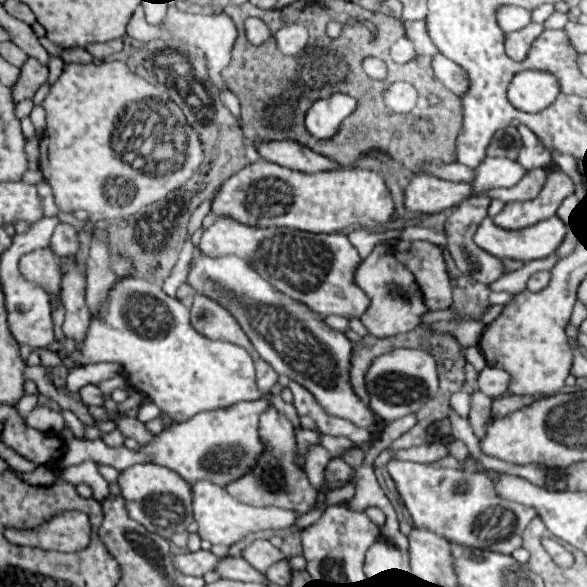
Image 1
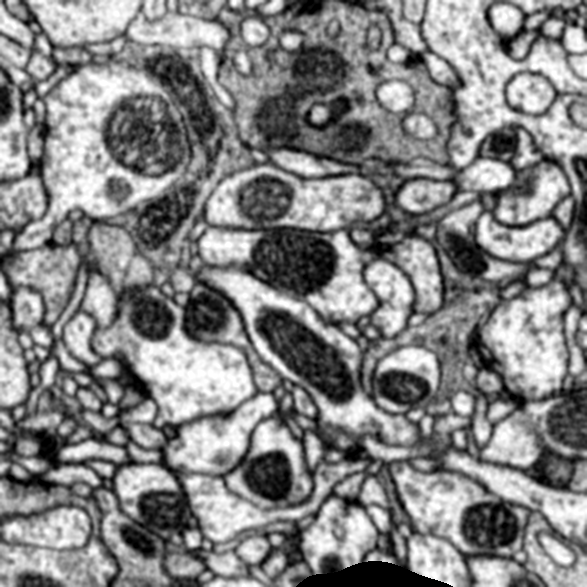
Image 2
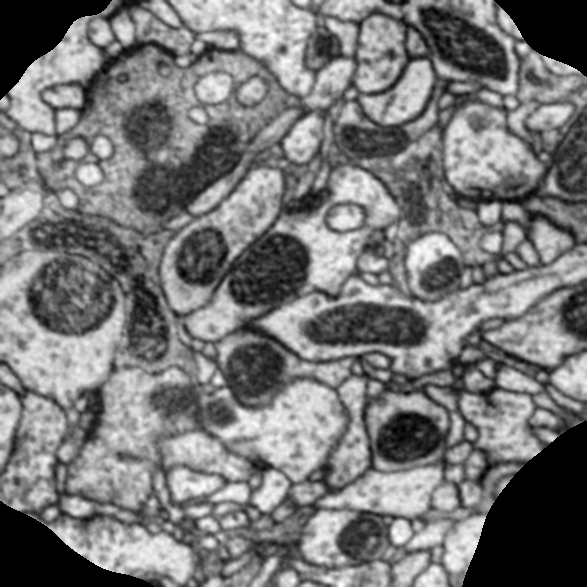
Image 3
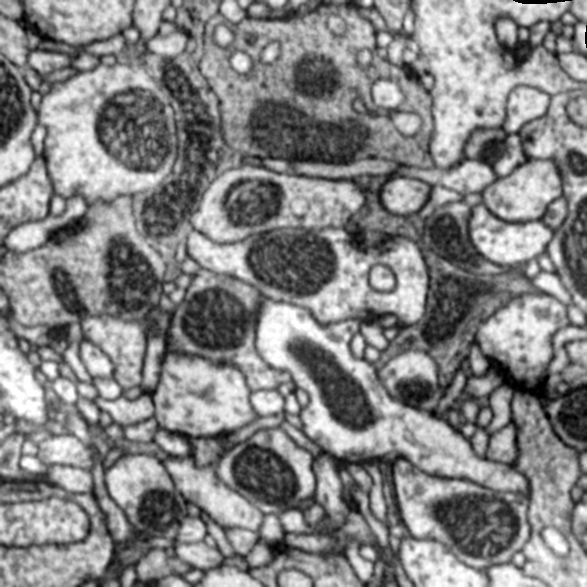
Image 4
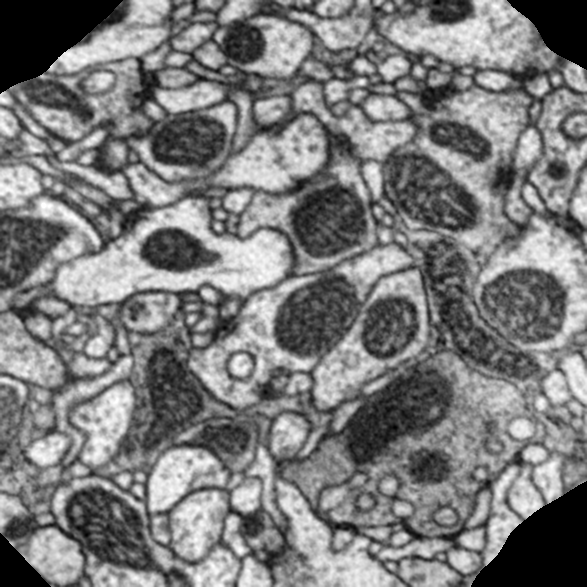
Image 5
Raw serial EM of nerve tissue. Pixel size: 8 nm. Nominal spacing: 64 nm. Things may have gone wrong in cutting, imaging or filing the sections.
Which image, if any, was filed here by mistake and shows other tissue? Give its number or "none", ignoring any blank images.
none

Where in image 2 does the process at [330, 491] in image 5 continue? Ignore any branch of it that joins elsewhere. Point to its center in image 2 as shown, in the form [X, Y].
[420, 126]

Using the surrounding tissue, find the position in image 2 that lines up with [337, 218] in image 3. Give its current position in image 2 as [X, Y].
[379, 274]

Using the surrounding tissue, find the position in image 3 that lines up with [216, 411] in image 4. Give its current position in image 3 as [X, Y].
[327, 430]

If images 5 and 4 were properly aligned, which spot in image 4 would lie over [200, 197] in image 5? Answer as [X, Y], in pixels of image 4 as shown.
[296, 428]

